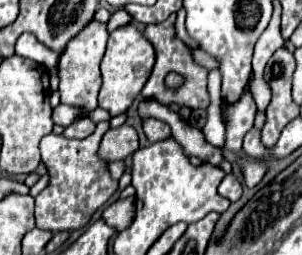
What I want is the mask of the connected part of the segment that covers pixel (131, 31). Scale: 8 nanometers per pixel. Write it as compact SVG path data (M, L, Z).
M134 25L118 27L116 31L112 31L108 49L106 49L106 55L100 67L102 69L102 89L98 95L98 105L104 107L112 117L126 113L126 109L140 95L144 83L148 81L152 65L154 65L152 43Z

